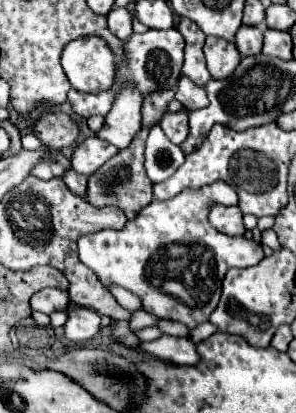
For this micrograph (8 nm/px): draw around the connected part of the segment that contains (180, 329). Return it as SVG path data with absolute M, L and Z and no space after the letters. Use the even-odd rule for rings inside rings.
M161 319L156 325L164 334L189 337L189 328L180 322Z

